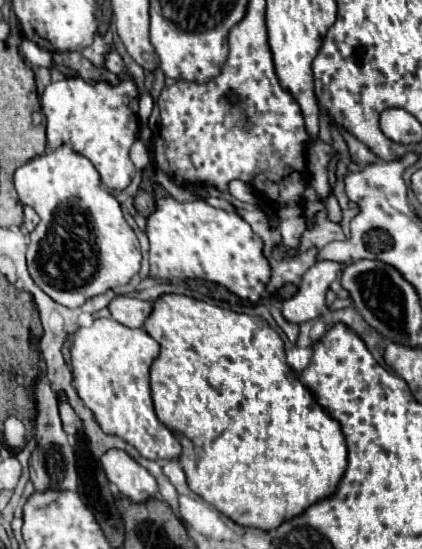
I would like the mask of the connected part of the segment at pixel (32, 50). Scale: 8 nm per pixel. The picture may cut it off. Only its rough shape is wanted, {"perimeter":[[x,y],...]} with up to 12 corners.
{"perimeter":[[33,41],[21,43],[21,53],[31,65],[51,67],[51,53]]}

